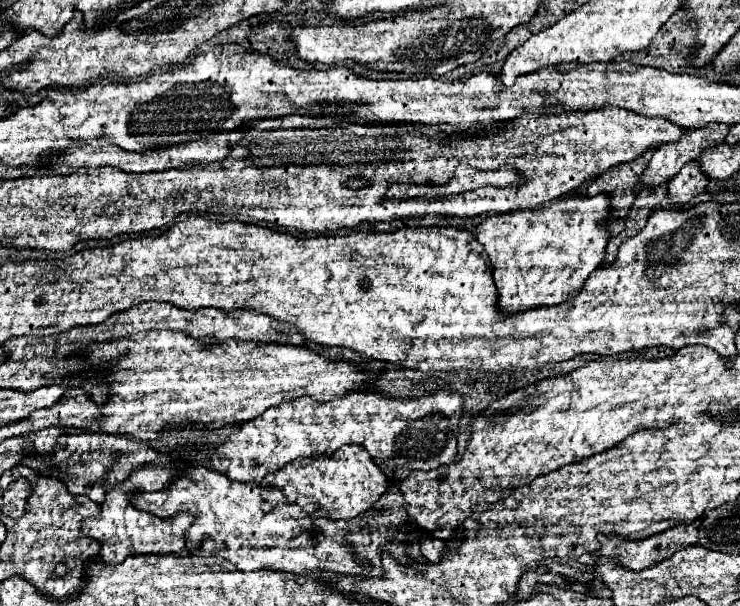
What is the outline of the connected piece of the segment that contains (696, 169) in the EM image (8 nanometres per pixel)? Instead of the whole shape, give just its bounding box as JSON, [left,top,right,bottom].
[668,159,708,205]

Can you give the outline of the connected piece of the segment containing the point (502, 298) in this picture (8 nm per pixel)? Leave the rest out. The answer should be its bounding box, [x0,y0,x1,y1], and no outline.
[478,193,611,311]

